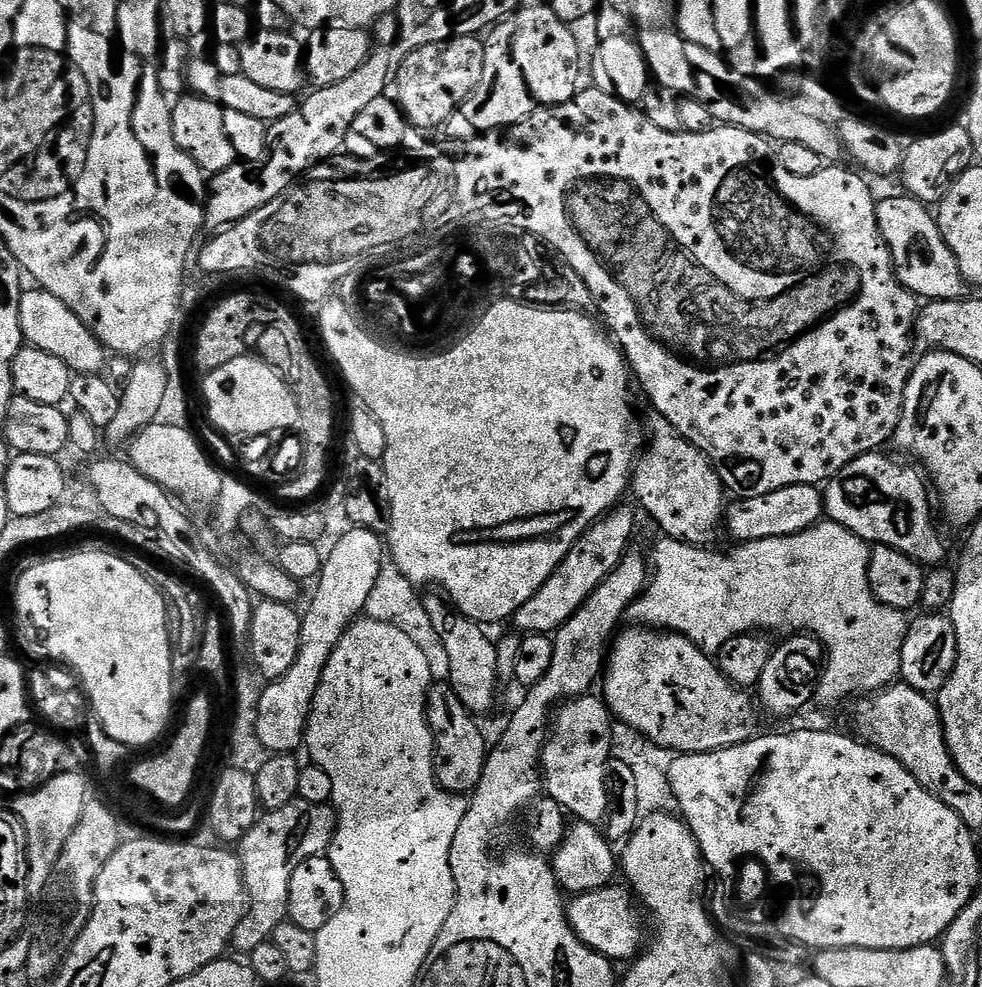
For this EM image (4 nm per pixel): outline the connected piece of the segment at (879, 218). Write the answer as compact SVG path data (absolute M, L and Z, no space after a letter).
M899 195L881 199L876 206L876 222L882 238L888 244L898 282L907 292L924 302L965 299L965 278L960 273L950 246L946 246L942 238L937 217L933 213L931 216L928 213L931 211L913 196Z

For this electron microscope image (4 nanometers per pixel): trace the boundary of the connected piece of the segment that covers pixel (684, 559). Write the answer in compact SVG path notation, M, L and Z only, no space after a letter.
M825 519L810 530L802 530L798 534L741 543L725 556L712 551L707 547L660 538L656 544L656 553L650 556L654 571L648 587L629 606L627 619L640 626L679 632L705 650L718 650L735 636L780 632L783 628L789 628L787 631L792 634L815 636L823 644L826 653L826 667L820 674L815 699L821 700L828 708L843 700L851 701L861 694L875 694L881 688L897 683L902 642L908 632L909 621L904 620L905 613L901 609L879 604L870 590L870 548L862 538L838 526L833 520Z

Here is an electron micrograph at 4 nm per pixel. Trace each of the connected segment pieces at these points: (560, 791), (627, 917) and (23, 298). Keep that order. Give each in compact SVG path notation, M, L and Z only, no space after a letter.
M599 695L577 696L567 701L555 713L542 757L542 784L547 795L562 805L569 817L597 826L603 825L608 819L606 766L614 756L613 720L607 703Z
M613 882L605 888L573 895L567 901L566 911L574 934L590 950L613 962L631 961L641 955L646 944L644 924L640 921L641 909L638 907L637 897L623 883Z
M24 290L20 293L18 318L22 326L24 344L38 350L46 350L46 354L54 354L54 358L66 362L66 366L74 374L103 373L106 368L106 349L99 338L84 325L78 314L74 314L74 310L70 310L70 306L66 306L66 302L54 298L54 294L49 292L35 291Z

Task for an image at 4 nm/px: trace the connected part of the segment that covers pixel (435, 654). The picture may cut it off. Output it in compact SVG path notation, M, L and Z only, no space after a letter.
M386 562L383 570L379 572L378 581L375 582L374 589L371 590L364 607L364 614L367 619L374 621L386 621L398 625L408 637L417 643L422 654L426 655L426 660L431 666L431 676L435 681L444 682L448 680L450 672L450 658L447 657L446 646L442 643L434 622L430 619L424 606L417 587L412 584L408 578L395 564Z

